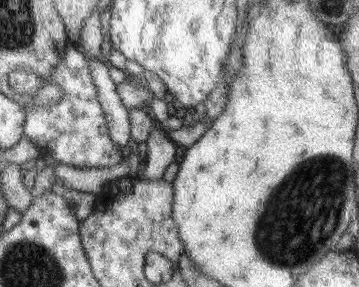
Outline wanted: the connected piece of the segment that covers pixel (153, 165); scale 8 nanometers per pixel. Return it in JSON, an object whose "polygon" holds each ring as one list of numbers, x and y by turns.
{"polygon":[[154,119,152,130,145,141,147,145,146,169,138,179,158,180,164,179,164,172,172,161,175,161,175,144,162,130,160,122]]}

